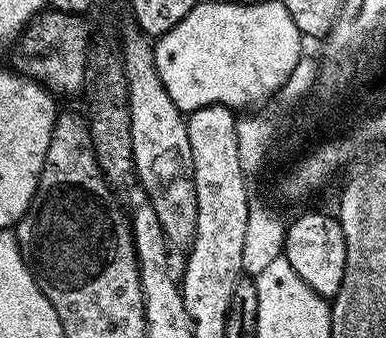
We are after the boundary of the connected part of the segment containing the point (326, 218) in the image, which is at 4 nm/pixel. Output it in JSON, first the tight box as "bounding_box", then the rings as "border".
{"bounding_box":[283,210,345,298],"border":[[[311,210],[303,214],[295,223],[286,227],[286,238],[283,254],[293,264],[293,272],[313,288],[323,298],[335,297],[341,288],[341,280],[345,276],[345,236],[338,217],[322,214],[319,210]]]}

